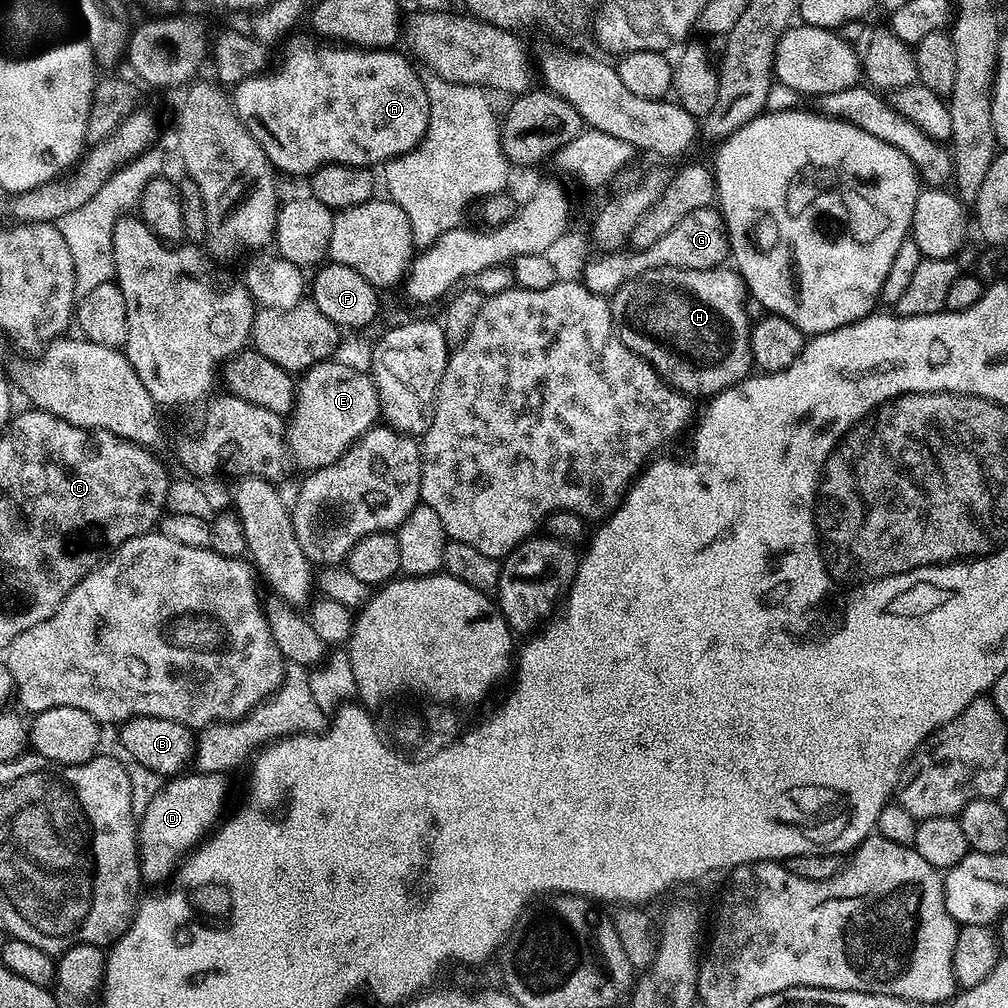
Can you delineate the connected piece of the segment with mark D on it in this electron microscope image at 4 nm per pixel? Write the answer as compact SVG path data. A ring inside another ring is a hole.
M197 771L196 776L188 775L180 774L169 779L154 794L139 817L140 874L147 883L149 880L152 884L163 885L177 871L181 861L201 843L202 838L213 831L214 825L221 819L220 811L228 796L228 784L224 781L227 779L219 772Z

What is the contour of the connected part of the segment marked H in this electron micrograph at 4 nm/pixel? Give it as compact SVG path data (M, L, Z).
M662 266L654 270L646 270L641 276L627 280L622 287L617 288L615 292L611 293L612 320L616 324L616 332L622 338L622 342L626 342L626 346L630 346L630 350L634 350L634 354L638 354L646 362L650 362L650 366L654 366L656 373L658 373L670 387L677 388L679 392L683 392L685 396L691 396L693 398L705 396L705 398L711 398L717 396L720 392L724 392L728 388L734 387L736 384L742 383L748 379L750 373L753 371L753 322L748 320L746 314L746 304L749 295L748 289L744 287L744 279L740 277L735 267L721 266L711 268L710 270L686 270L678 266Z

